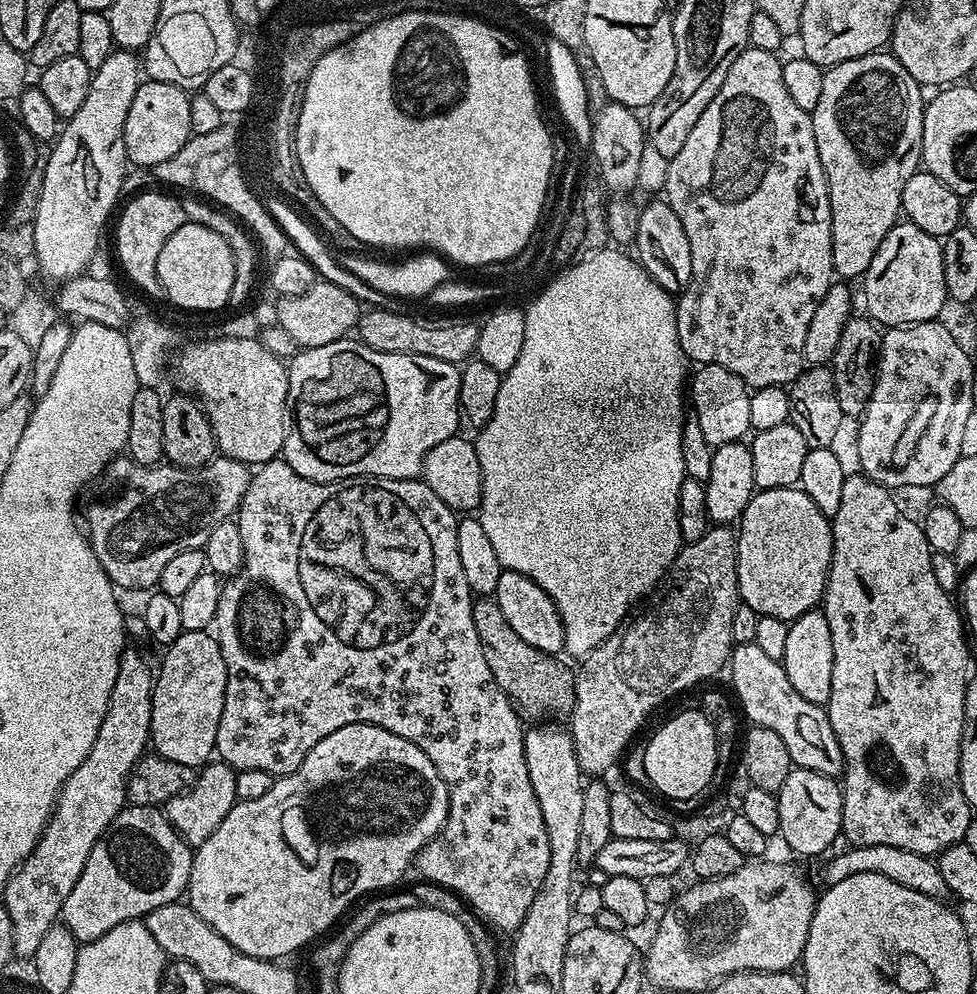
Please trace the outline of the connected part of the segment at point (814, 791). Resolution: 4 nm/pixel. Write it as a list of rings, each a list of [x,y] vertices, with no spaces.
[[[793,767],[792,772],[786,774],[786,782],[782,782],[776,801],[780,823],[778,836],[788,843],[790,851],[800,856],[820,856],[836,839],[841,839],[844,793],[833,777]]]

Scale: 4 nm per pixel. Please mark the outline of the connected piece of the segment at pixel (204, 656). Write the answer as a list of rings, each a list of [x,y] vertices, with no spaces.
[[[208,630],[184,631],[165,652],[152,685],[150,744],[155,755],[199,770],[213,759],[216,750],[218,722],[226,702],[226,662],[215,635]]]

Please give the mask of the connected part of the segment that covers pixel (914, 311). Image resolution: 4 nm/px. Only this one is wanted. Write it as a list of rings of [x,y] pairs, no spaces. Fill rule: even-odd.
[[[897,222],[890,230],[890,234],[882,238],[882,246],[878,246],[874,262],[870,262],[862,277],[864,304],[869,312],[867,315],[880,326],[903,326],[936,320],[944,308],[944,303],[949,303],[950,300],[946,290],[946,278],[942,275],[943,267],[944,250],[937,237],[926,234],[926,230],[918,230],[918,226],[913,224]]]

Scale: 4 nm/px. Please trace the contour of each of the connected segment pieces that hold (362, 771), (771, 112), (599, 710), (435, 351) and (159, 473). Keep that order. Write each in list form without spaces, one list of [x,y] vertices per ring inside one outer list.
[[[347,724],[342,726],[342,730],[334,730],[334,734],[326,734],[326,738],[322,738],[322,742],[318,742],[318,746],[314,746],[314,750],[306,754],[306,758],[302,758],[302,766],[298,766],[298,770],[294,770],[288,776],[273,779],[270,790],[266,790],[262,798],[253,798],[250,802],[237,802],[230,814],[222,818],[222,826],[218,826],[218,830],[214,830],[214,834],[210,834],[206,842],[195,845],[186,903],[194,910],[194,914],[198,914],[198,918],[202,918],[202,922],[210,922],[210,926],[214,926],[214,930],[218,930],[218,934],[222,934],[222,938],[226,938],[226,942],[234,946],[234,950],[250,954],[259,960],[280,962],[288,958],[284,956],[290,955],[291,952],[304,947],[307,949],[313,942],[319,941],[361,898],[391,889],[388,888],[391,884],[398,883],[403,878],[404,871],[413,867],[416,855],[440,833],[447,817],[446,782],[442,774],[438,774],[434,762],[430,762],[430,758],[426,758],[426,754],[422,754],[422,750],[414,746],[414,742],[406,742],[406,738],[398,738],[398,734],[382,730],[382,726]]]
[[[751,46],[745,48],[738,58],[734,58],[734,66],[726,74],[726,82],[722,82],[718,94],[710,98],[710,106],[702,110],[702,118],[694,122],[694,130],[690,130],[682,150],[674,154],[668,161],[668,173],[664,183],[663,195],[668,205],[678,214],[682,221],[682,230],[686,230],[686,239],[690,242],[690,282],[679,293],[676,305],[676,329],[680,349],[684,351],[693,365],[703,366],[717,364],[730,374],[738,374],[749,389],[766,386],[788,386],[804,371],[804,347],[806,346],[806,330],[810,330],[810,318],[814,318],[814,310],[826,298],[826,290],[834,283],[832,271],[832,215],[830,214],[830,198],[826,174],[822,170],[822,162],[818,158],[818,142],[814,142],[814,126],[812,114],[802,110],[790,98],[786,85],[782,82],[784,65],[781,57],[775,52],[758,50]]]
[[[712,526],[706,534],[702,534],[702,538],[698,538],[698,542],[684,544],[664,579],[651,593],[651,600],[652,604],[643,605],[644,612],[637,611],[623,624],[619,624],[610,638],[587,652],[579,661],[580,669],[575,669],[570,731],[576,765],[585,777],[600,778],[605,775],[603,772],[610,771],[616,759],[620,760],[633,743],[632,735],[643,726],[644,719],[659,704],[718,675],[723,668],[725,671],[734,647],[734,610],[742,603],[736,569],[736,532],[728,526]]]
[[[376,306],[361,315],[358,325],[358,339],[374,350],[382,350],[386,354],[426,354],[430,358],[442,358],[442,362],[459,365],[467,361],[475,353],[478,346],[480,324],[477,321],[463,320],[460,316],[444,316],[441,320],[419,320],[416,316],[407,316],[404,312],[391,312],[388,306]]]
[[[121,454],[104,467],[91,485],[92,497],[84,512],[82,508],[82,524],[98,562],[117,589],[152,590],[159,585],[162,569],[166,562],[170,562],[170,558],[174,558],[174,554],[182,554],[182,550],[203,549],[210,538],[210,530],[235,517],[251,480],[249,465],[241,460],[231,460],[223,454],[217,455],[201,468],[177,468],[175,464],[167,462],[139,464],[131,456]]]

